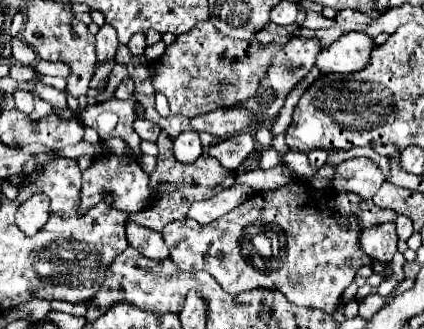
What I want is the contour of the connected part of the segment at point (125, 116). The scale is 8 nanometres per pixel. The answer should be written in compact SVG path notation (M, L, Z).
M133 97L127 101L111 99L101 105L87 105L79 111L85 127L93 127L101 139L123 137L123 141L133 149L133 155L139 157L139 135L133 131Z

